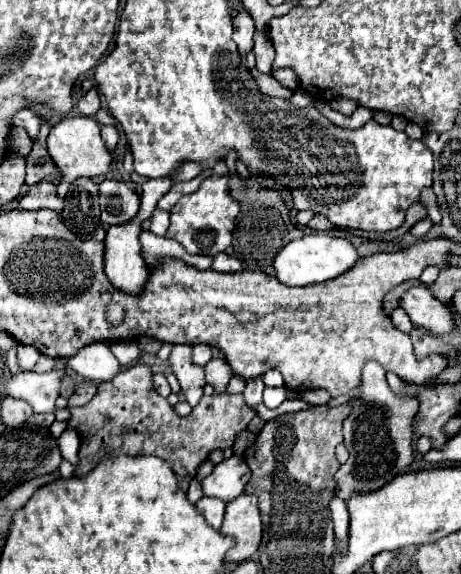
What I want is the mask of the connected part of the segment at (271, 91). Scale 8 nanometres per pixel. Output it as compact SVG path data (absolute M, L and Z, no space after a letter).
M254 72L254 78L256 78L256 84L258 84L258 90L266 96L274 96L274 98L284 98L284 100L290 100L292 98L292 90L280 86L272 74L262 74L262 72Z

